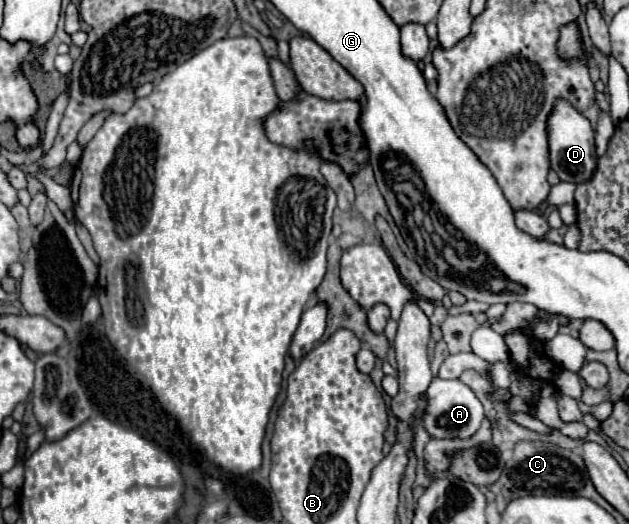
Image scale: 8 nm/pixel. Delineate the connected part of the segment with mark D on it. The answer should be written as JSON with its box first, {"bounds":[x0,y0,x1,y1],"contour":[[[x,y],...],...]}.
{"bounds":[548,99,598,183],"contour":[[[564,99],[556,101],[552,113],[548,115],[548,149],[550,149],[550,169],[558,173],[560,181],[584,183],[598,163],[594,129],[590,121],[572,105],[568,105],[568,101]]]}

